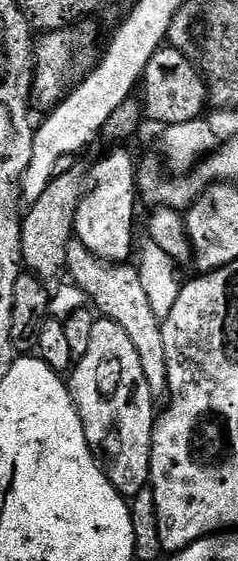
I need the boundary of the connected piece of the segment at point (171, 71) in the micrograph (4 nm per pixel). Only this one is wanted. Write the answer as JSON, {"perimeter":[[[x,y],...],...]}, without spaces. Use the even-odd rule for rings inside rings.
{"perimeter":[[[170,47],[159,49],[153,56],[146,67],[142,83],[143,90],[146,90],[144,102],[147,113],[149,115],[151,113],[162,126],[182,125],[184,122],[202,118],[207,111],[206,99],[209,98],[211,92],[203,69],[197,63],[194,65],[182,51]]]}

